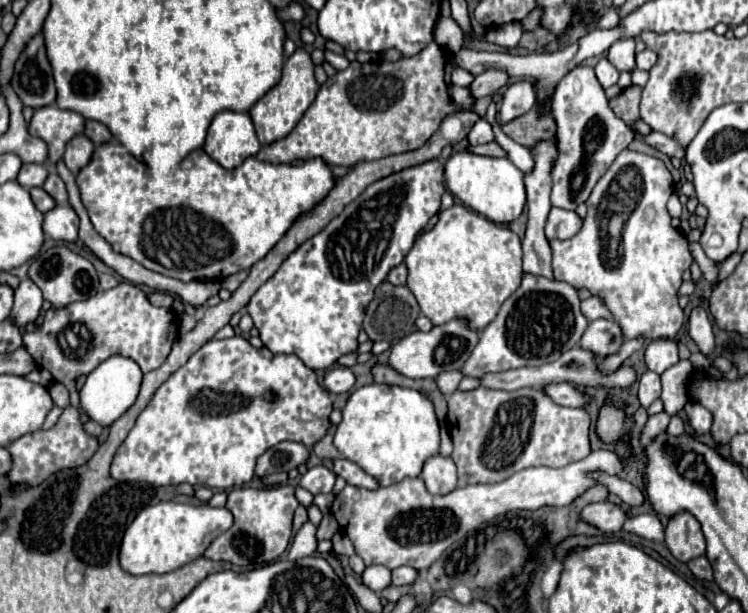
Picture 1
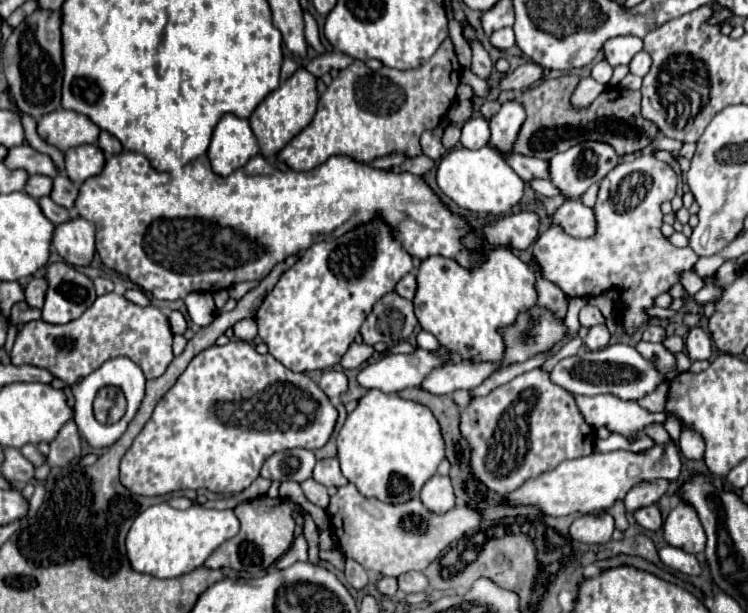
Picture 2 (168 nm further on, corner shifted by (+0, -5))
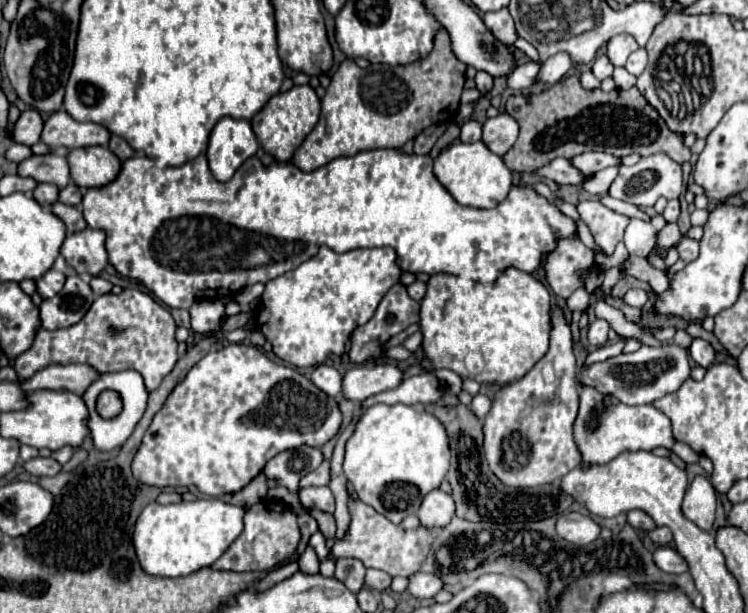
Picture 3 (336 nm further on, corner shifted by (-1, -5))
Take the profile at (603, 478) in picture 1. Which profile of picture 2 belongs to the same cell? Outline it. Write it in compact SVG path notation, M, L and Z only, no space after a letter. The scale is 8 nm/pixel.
M652 504L652 506L642 506L640 510L636 510L634 514L636 522L640 526L644 526L646 530L658 530L660 524L662 524L662 518L660 518L660 510Z

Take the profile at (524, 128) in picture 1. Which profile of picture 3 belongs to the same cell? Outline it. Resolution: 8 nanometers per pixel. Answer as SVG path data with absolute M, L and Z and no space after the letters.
M575 74L537 96L511 96L507 100L507 112L519 124L519 138L513 144L513 150L501 156L513 172L535 172L557 156L573 158L591 150L615 156L649 156L665 152L679 164L691 158L691 150L683 144L683 136L665 126L663 118L649 106L649 102L645 102L637 88L615 88L611 92L603 92L601 88L583 90L579 76Z

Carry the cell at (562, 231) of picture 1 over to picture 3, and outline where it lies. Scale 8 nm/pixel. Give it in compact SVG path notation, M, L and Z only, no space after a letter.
M583 200L579 202L577 210L581 220L589 226L595 242L607 254L613 254L617 242L623 240L623 232L625 232L625 226L629 224L629 218L609 210L599 200Z

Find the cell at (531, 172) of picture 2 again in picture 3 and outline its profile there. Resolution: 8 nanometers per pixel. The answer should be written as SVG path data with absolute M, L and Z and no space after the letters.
M555 158L551 164L537 170L541 176L551 178L557 184L583 184L585 174L581 174L567 158Z

